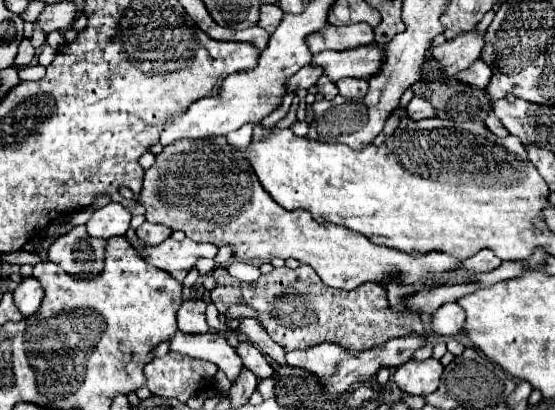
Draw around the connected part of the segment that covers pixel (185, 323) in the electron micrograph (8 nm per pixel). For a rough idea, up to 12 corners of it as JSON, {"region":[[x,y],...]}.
{"region":[[185,300],[177,312],[179,330],[205,334],[205,302]]}

